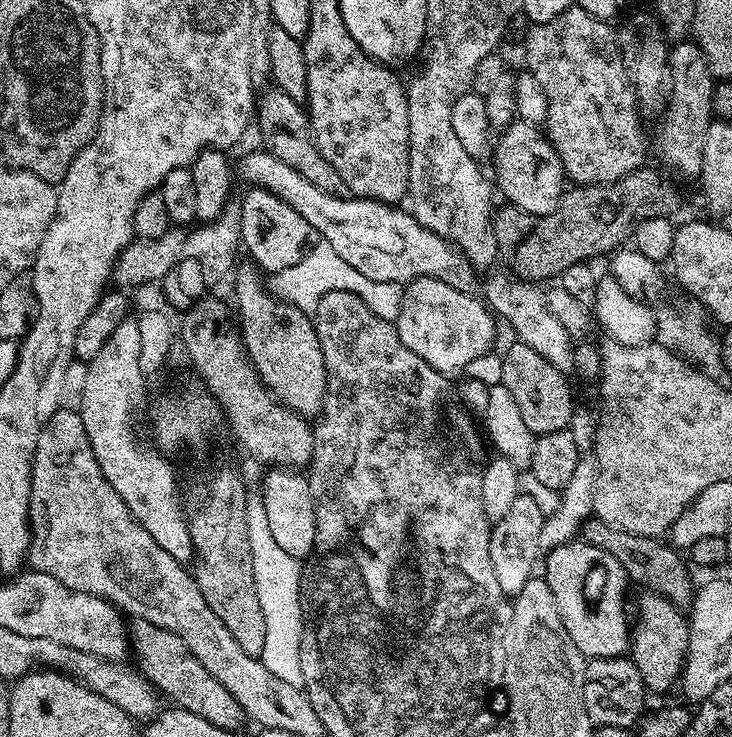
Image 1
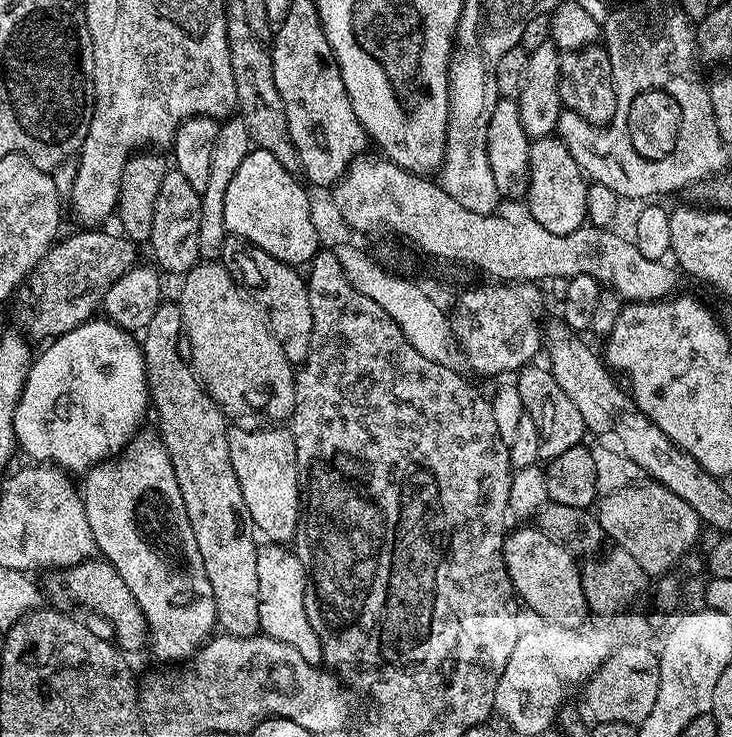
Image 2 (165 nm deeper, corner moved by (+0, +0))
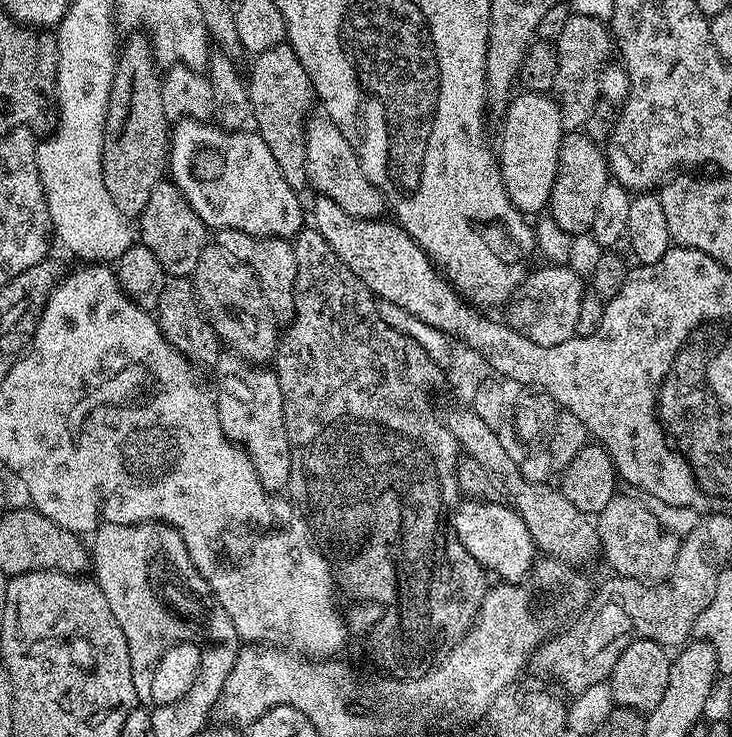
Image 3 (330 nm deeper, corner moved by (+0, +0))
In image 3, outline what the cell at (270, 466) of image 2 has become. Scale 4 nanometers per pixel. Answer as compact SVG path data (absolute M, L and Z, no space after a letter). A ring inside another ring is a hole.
M224 354L214 367L214 373L216 373L216 384L220 387L214 392L218 422L226 438L244 449L264 489L273 494L279 493L288 483L292 462L288 431L284 421L284 395L275 371L268 366L249 364L248 361L240 359L235 354Z

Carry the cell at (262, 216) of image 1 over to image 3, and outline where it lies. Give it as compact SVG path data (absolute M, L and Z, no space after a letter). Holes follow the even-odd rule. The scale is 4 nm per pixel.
M181 120L170 132L166 168L176 189L209 229L229 228L288 240L305 227L301 197L286 186L274 154L255 131L225 132L212 122Z

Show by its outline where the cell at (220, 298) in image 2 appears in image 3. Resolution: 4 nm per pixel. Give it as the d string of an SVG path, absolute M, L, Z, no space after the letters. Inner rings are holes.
M209 242L204 245L202 258L198 258L194 283L204 317L216 331L221 345L229 344L232 347L229 349L249 364L267 365L276 355L278 325L274 314L270 314L270 306L266 306L254 270L234 258L234 254L222 250L222 246Z

